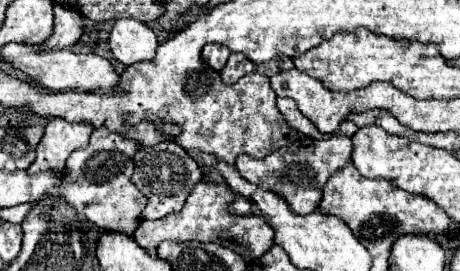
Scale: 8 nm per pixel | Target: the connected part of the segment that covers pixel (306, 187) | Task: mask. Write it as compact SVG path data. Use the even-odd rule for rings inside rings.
M332 136L330 140L308 140L308 144L296 142L288 148L270 154L266 160L240 154L236 158L236 170L244 180L282 196L292 212L312 214L318 208L326 180L334 172L338 172L338 168L344 168L344 164L350 162L350 154L352 154L352 140L346 136Z

